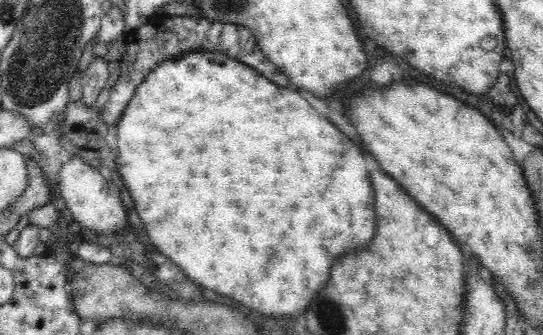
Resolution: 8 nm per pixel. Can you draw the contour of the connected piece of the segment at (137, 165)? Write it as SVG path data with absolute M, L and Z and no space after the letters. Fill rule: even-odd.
M192 51L187 54L176 55L176 57L167 58L163 62L160 62L157 66L147 72L144 81L141 82L136 88L136 93L132 96L132 99L126 106L120 121L117 123L117 142L120 150L119 158L116 160L116 165L119 175L124 179L124 185L128 187L128 191L132 193L133 203L135 203L136 211L140 216L140 219L144 221L146 225L146 231L154 243L154 247L166 255L168 259L172 259L194 283L210 289L210 291L216 291L220 295L226 295L227 298L238 302L244 308L258 312L264 315L264 317L298 317L304 313L304 309L308 309L308 301L312 301L312 297L316 297L316 293L324 287L324 281L328 281L328 273L332 271L332 261L336 261L336 257L340 257L340 253L348 253L348 249L360 249L360 245L368 245L368 241L372 241L372 233L376 231L376 215L374 215L374 197L372 197L373 187L369 175L369 163L365 154L354 146L352 140L348 139L346 135L342 135L334 125L330 125L328 120L322 119L308 103L306 99L302 99L302 96L294 91L288 91L288 89L282 89L274 83L270 83L270 80L264 79L262 74L259 74L255 69L248 67L244 62L239 62L235 58L229 58L227 54L220 52L204 52L204 51Z

